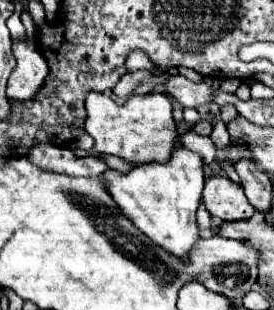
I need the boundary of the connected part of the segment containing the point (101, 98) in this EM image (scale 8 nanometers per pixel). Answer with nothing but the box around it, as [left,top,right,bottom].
[84,93,178,163]

